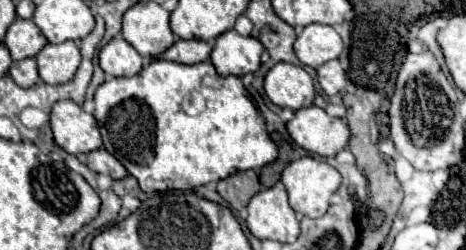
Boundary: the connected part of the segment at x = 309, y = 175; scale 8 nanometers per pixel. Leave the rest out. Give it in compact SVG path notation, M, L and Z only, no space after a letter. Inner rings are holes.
M300 157L282 171L282 183L290 197L290 207L306 217L320 217L328 211L330 197L340 185L340 173L314 157Z

